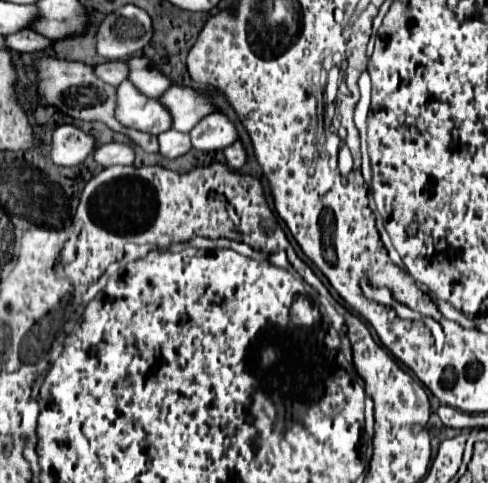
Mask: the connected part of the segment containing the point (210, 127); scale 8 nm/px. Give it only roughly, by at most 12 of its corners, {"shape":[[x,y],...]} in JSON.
{"shape":[[212,113],[190,131],[194,149],[216,151],[238,139],[224,113]]}

